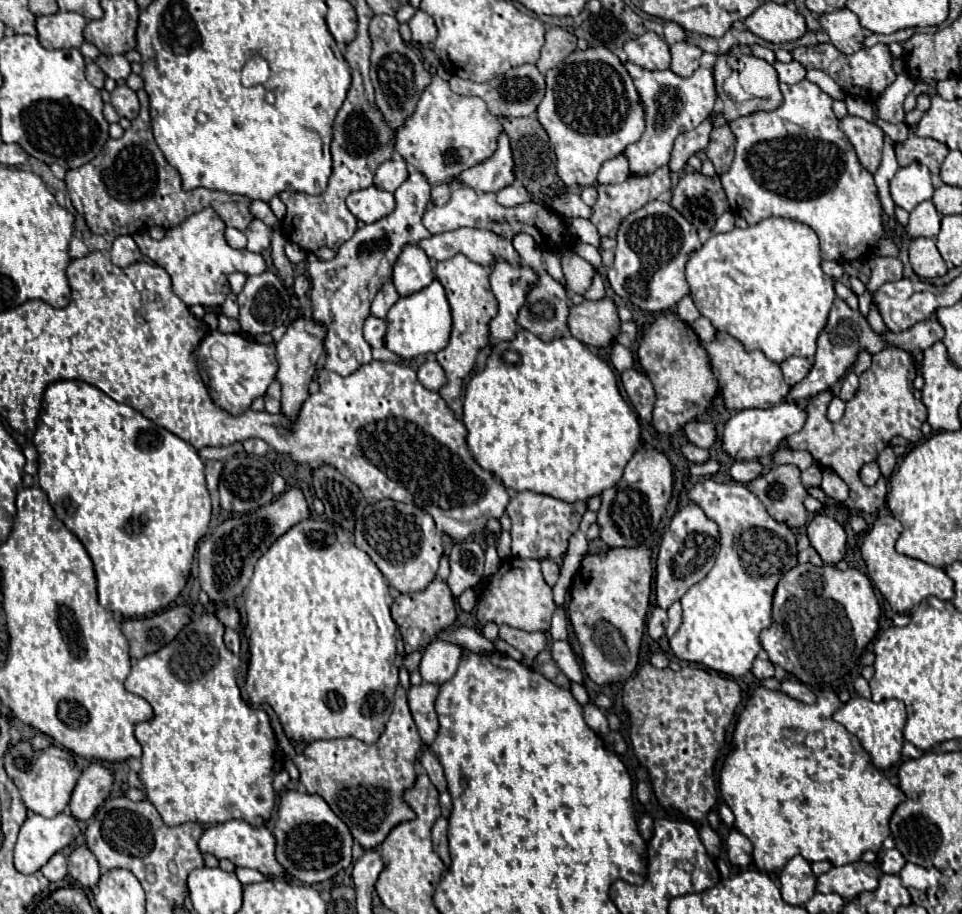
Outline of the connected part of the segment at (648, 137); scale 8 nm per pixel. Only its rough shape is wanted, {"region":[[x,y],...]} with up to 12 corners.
{"region":[[626,63],[646,131],[624,155],[632,175],[668,165],[674,139],[716,103],[714,75]]}

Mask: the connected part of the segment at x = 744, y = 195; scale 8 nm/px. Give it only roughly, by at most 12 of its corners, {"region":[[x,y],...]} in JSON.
{"region":[[808,79],[730,121],[732,213],[812,227],[822,259],[886,235],[870,171]]}

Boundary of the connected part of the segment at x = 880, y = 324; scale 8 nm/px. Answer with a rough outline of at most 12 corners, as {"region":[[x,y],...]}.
{"region":[[876,303],[870,305],[868,321],[876,333],[884,333],[882,321]]}

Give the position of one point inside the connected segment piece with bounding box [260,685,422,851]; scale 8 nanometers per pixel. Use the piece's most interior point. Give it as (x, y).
(363, 784)

